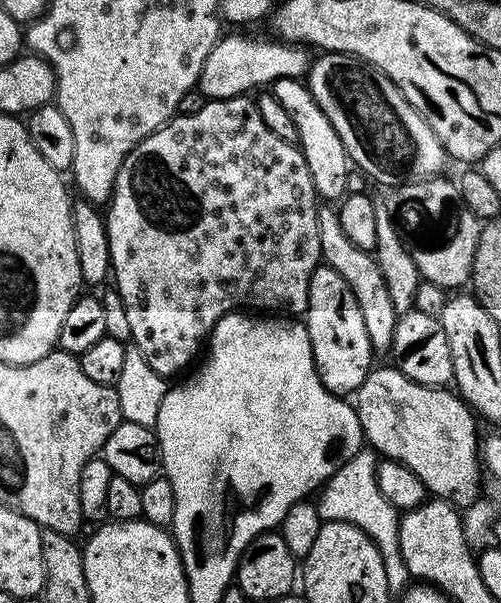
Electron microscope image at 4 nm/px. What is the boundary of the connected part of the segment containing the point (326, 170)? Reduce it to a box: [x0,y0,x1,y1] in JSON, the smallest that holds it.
[272,78,352,202]

